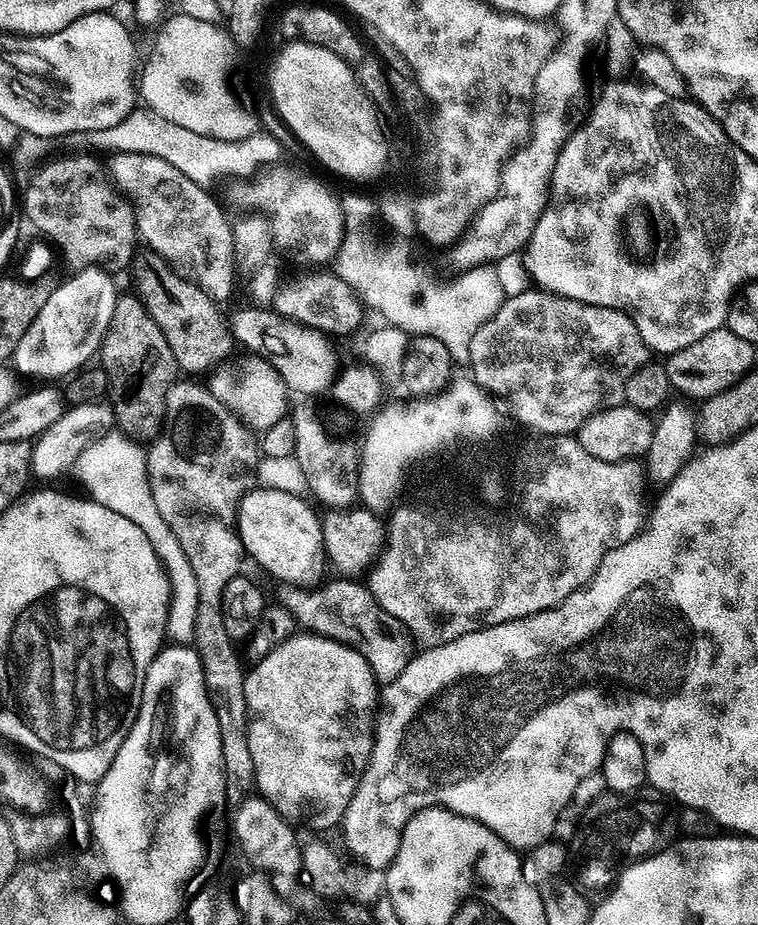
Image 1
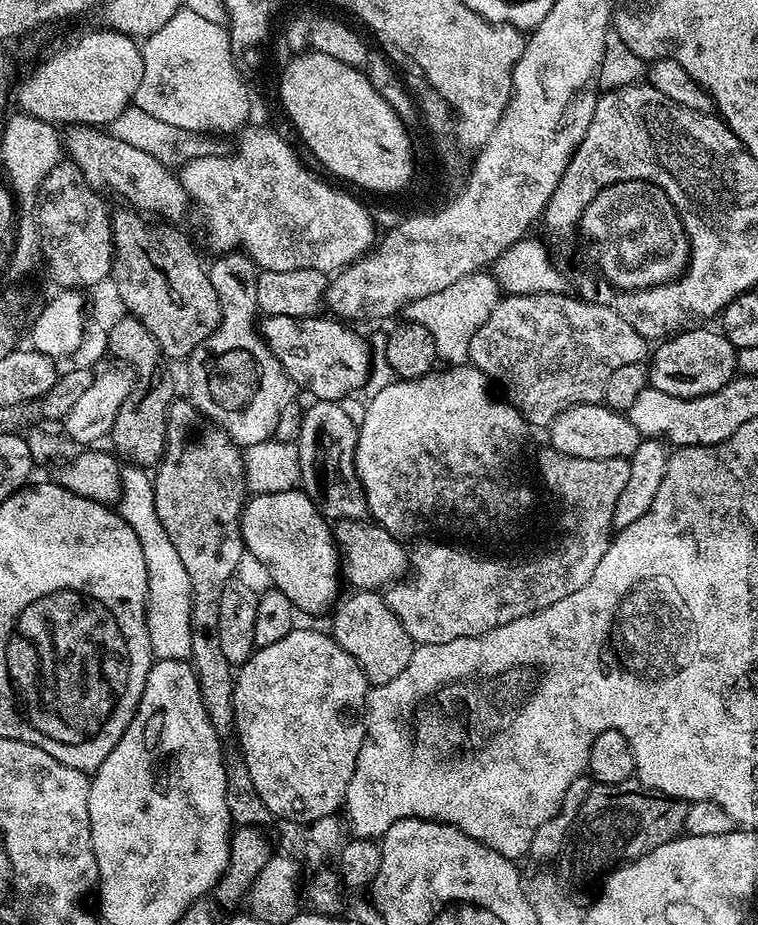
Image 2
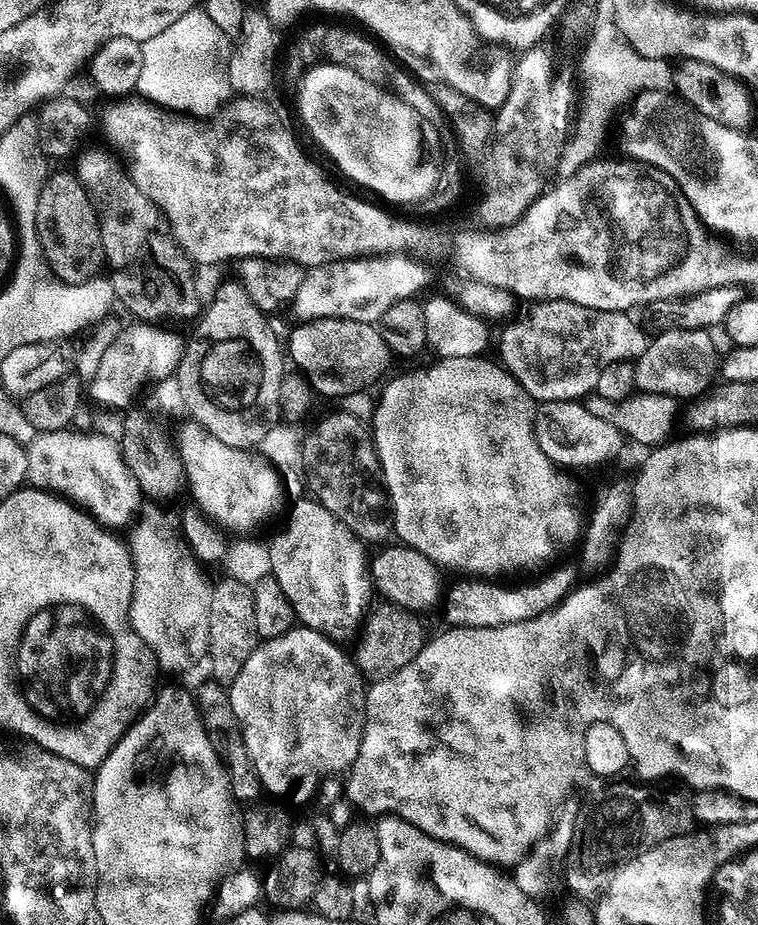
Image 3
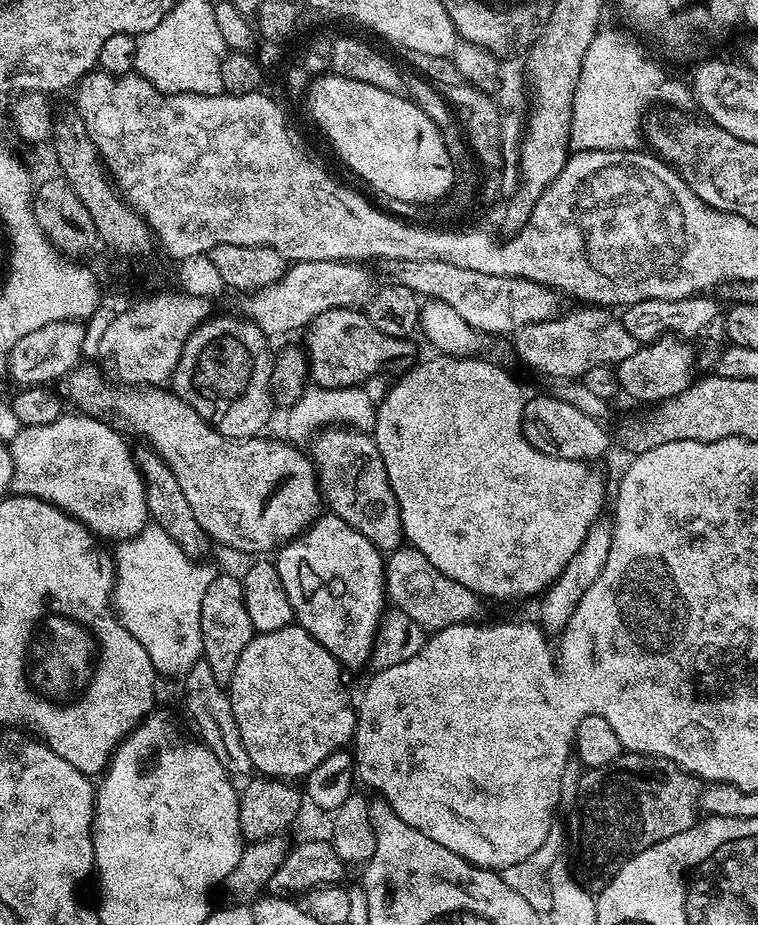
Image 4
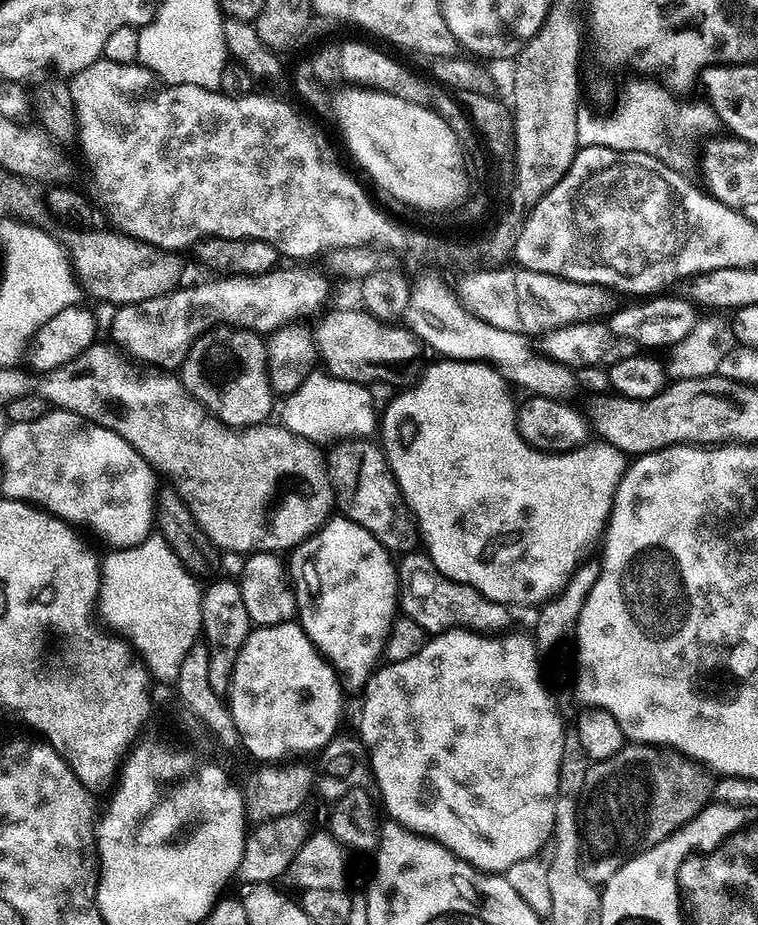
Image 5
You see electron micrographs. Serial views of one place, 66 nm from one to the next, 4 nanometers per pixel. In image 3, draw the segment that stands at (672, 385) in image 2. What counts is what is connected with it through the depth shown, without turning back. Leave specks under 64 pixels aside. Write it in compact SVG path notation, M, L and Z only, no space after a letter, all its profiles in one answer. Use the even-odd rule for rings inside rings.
M675 326L668 328L656 338L654 336L647 350L635 357L631 369L633 387L639 393L667 394L675 398L694 398L701 395L711 387L718 372L718 354L716 356L710 336L712 334L707 329L684 330Z

